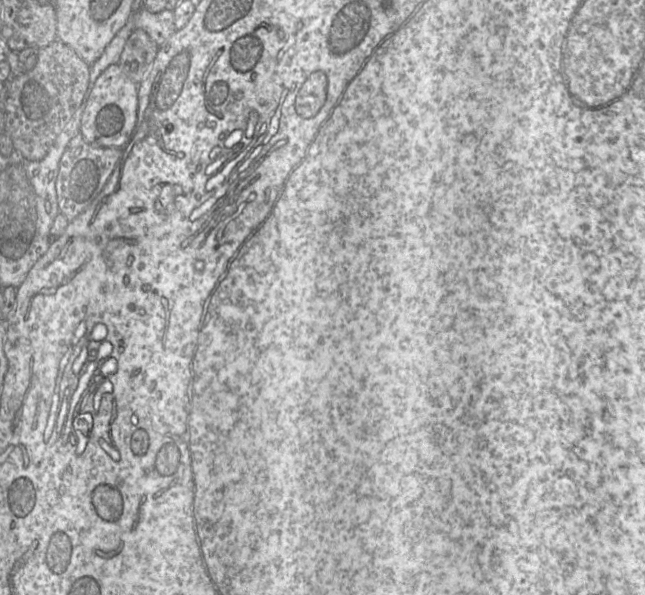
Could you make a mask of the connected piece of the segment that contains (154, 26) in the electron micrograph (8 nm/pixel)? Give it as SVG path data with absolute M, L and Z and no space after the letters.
M145 8L132 14L135 29L144 30L160 46L176 31L173 10L166 8L159 13L151 13Z

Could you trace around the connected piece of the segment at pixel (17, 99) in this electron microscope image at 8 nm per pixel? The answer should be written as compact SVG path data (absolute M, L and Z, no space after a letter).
M55 40L37 50L35 66L11 77L10 90L5 100L4 131L11 137L16 151L31 161L43 159L56 137L60 134L75 111L81 105L90 80L90 66L71 47Z

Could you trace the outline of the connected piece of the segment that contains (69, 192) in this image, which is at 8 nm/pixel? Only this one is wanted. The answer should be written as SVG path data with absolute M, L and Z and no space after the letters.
M81 133L73 137L60 159L56 179L59 210L71 221L102 191L123 155L123 148L94 146Z

